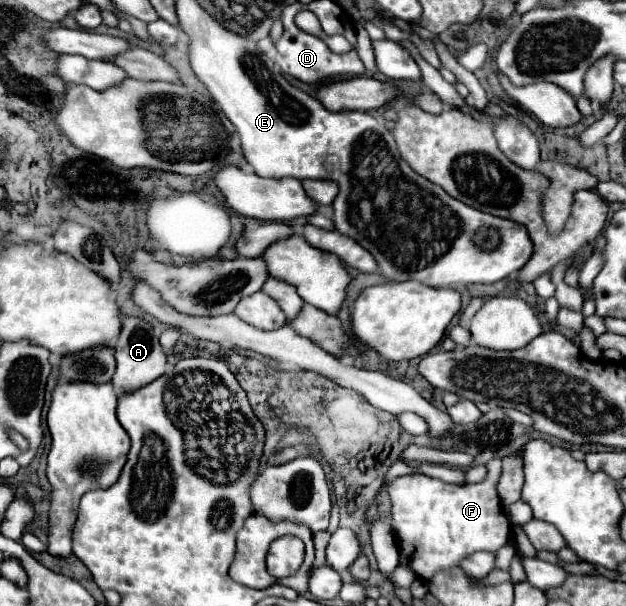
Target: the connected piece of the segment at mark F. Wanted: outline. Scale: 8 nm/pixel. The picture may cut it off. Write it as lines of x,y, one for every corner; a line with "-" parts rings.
491,459
487,467
489,475
481,483
451,485
427,475
401,475
385,485
391,501
389,517
399,549
399,565
411,569
417,579
429,581
437,571
457,567
471,553
495,553
511,541
511,525
497,495
501,461

